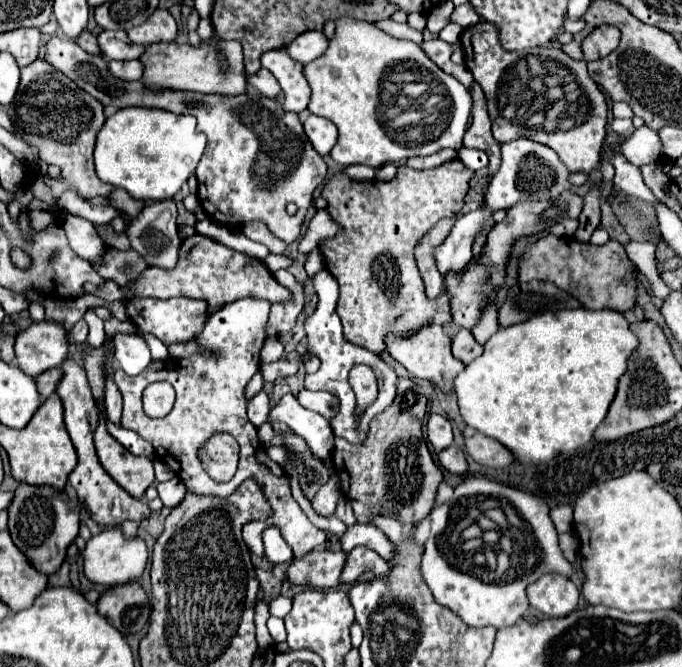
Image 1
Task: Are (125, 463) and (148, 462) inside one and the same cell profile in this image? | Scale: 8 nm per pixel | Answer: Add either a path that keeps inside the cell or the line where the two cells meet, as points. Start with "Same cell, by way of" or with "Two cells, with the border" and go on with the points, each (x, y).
Same cell, by way of (137, 466)

